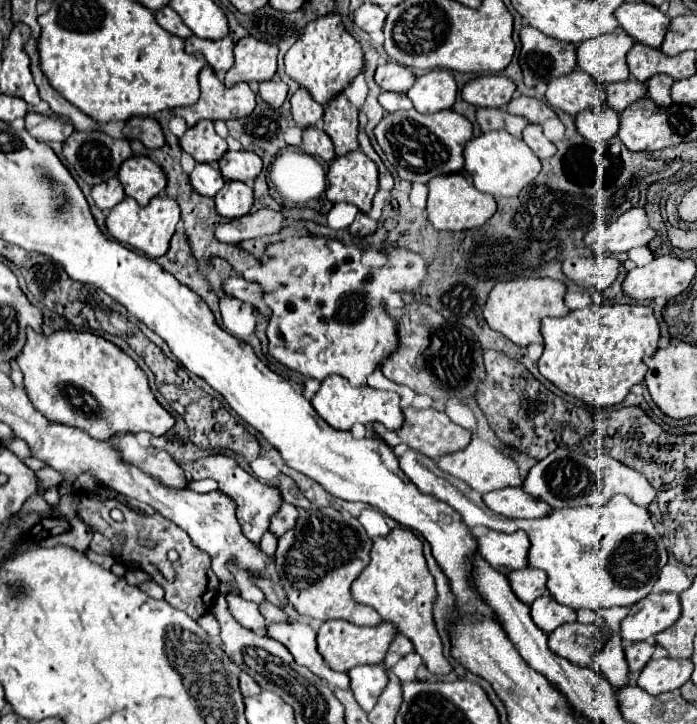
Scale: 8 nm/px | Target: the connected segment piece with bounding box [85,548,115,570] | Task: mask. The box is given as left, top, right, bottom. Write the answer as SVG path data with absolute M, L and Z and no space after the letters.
M88 548L85 551L85 554L88 557L88 559L90 559L92 562L99 564L101 567L103 567L106 570L110 570L111 566L115 562L114 558L104 554L98 554L94 552L93 550L91 550L90 548Z

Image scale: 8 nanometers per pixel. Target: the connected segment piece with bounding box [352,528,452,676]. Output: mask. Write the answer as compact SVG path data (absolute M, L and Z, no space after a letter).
M394 528L388 536L372 538L372 542L370 564L352 584L354 600L372 606L382 616L382 620L392 622L406 638L410 638L414 650L424 658L432 674L448 674L452 666L442 654L442 642L432 620L432 602L436 598L436 588L422 556L422 542L408 528Z

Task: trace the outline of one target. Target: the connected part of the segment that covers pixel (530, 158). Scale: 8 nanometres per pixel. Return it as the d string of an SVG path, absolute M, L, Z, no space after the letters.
M492 130L472 138L464 148L464 170L472 176L478 190L492 196L516 196L524 186L528 186L542 170L538 156L524 144L524 140L514 138L506 130Z

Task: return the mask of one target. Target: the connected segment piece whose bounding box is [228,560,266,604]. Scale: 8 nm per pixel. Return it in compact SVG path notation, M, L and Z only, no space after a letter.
M234 560L228 561L228 568L232 574L234 574L234 578L238 584L238 588L240 590L240 596L245 600L255 602L257 604L262 604L262 602L266 602L266 596L264 596L263 592L257 588L252 582L249 580L248 575L236 568Z

